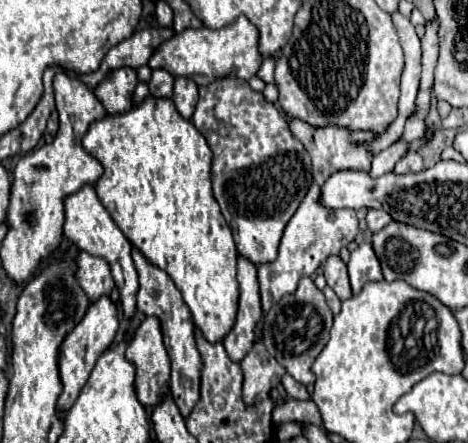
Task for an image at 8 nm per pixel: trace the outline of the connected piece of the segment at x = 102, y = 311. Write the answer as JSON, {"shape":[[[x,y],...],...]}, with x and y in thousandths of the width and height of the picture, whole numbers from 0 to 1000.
{"shape":[[[222,666],[188,693],[188,707],[179,711],[179,720],[158,738],[158,747],[150,747],[141,756],[141,765],[128,783],[128,815],[124,815],[128,851],[132,851],[132,869],[137,869],[137,883],[124,901],[124,923],[128,923],[132,941],[145,932],[145,923],[167,901],[175,874],[184,869],[184,860],[192,851],[192,837],[201,833],[205,810],[218,801],[222,788],[235,783],[248,752],[252,752],[252,698],[239,684],[239,675],[231,666]]]}

